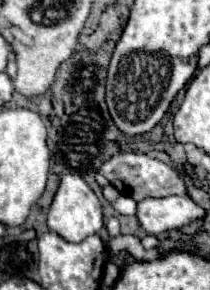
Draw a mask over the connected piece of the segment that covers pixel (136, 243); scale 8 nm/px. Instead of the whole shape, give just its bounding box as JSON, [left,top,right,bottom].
[106,234,158,260]

